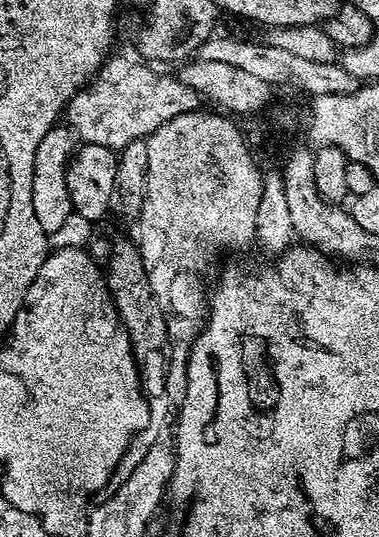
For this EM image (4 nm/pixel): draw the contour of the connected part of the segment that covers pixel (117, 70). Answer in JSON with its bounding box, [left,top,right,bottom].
[65,54,201,150]

